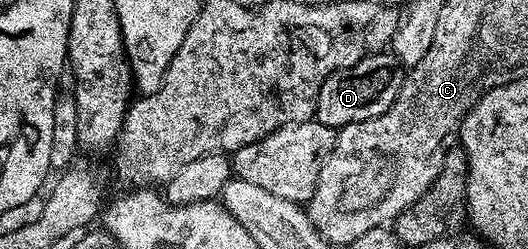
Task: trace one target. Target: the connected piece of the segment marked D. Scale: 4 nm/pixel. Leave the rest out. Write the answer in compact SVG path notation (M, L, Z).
M391 53L368 55L363 61L331 73L319 89L316 122L327 129L340 129L368 119L377 119L396 101L407 71Z

